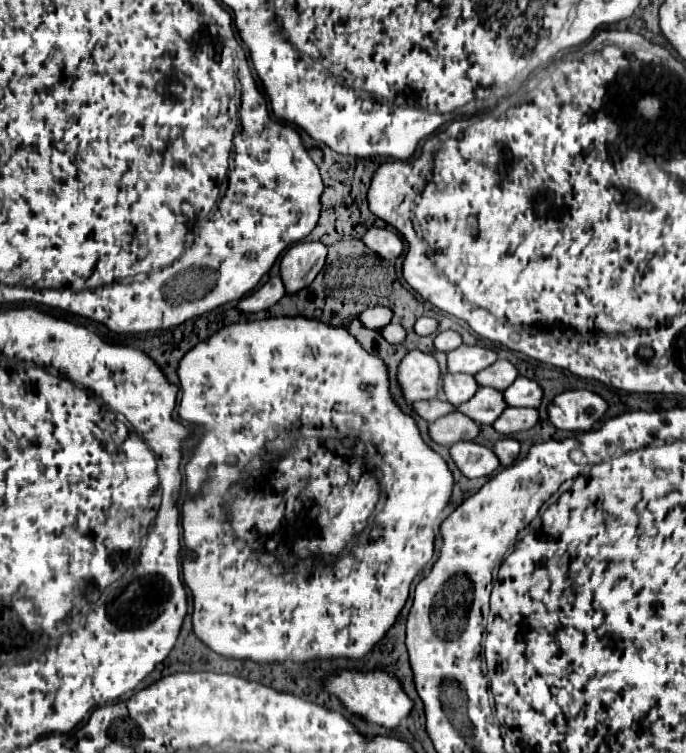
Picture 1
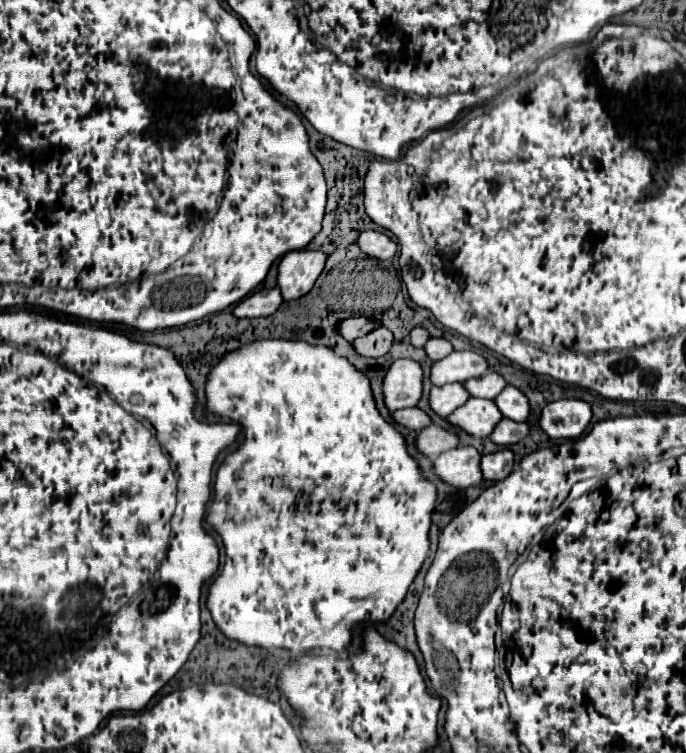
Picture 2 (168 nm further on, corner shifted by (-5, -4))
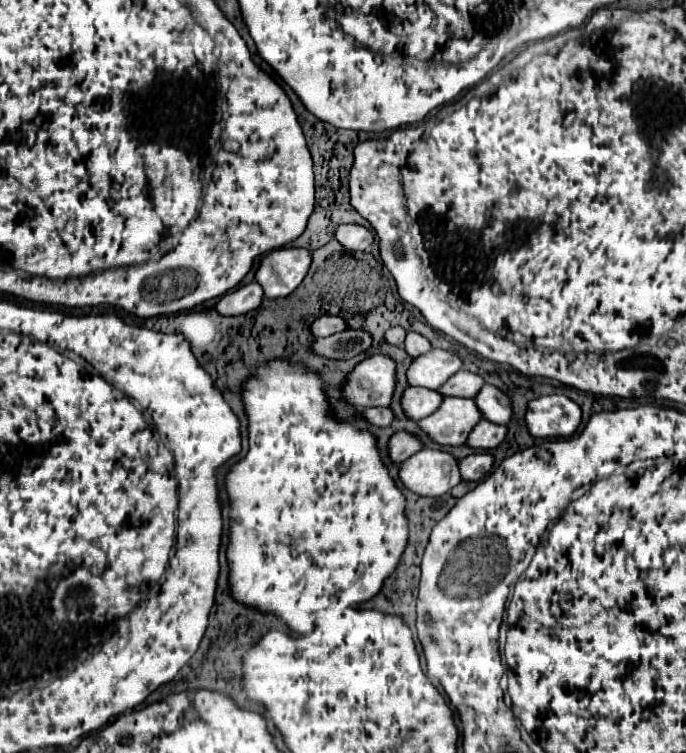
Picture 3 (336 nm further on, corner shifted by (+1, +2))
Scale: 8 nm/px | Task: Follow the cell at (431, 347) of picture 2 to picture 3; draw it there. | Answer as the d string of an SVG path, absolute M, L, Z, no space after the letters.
M410 331L410 333L406 335L404 349L406 349L406 353L408 353L408 355L418 357L418 355L422 355L422 353L428 353L428 351L432 349L432 345L430 345L430 341L428 341L424 335Z

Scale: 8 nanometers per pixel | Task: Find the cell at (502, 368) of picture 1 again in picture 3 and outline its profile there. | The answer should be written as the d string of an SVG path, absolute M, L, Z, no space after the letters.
M458 371L454 373L454 377L450 377L450 381L446 381L446 385L442 385L442 389L438 389L444 397L452 395L452 397L476 397L478 391L482 389L484 379L476 373L470 371Z

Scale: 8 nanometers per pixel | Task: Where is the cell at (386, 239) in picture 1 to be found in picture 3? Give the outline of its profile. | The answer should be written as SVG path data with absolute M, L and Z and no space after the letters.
M340 225L336 239L350 251L368 251L374 245L374 235L362 225Z

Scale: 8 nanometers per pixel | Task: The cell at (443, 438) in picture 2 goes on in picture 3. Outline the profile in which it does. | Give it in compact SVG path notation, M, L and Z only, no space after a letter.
M398 431L398 433L394 433L394 435L390 437L388 447L390 447L390 457L392 457L392 461L394 461L394 463L402 463L402 461L406 461L408 457L412 457L414 453L418 453L418 451L424 447L424 443L422 443L416 435L412 435L412 433L408 433L408 431Z

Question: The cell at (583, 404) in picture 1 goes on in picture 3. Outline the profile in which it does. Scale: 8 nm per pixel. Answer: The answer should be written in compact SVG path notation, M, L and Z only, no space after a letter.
M547 395L530 401L526 425L532 437L570 437L580 425L580 407L566 395Z

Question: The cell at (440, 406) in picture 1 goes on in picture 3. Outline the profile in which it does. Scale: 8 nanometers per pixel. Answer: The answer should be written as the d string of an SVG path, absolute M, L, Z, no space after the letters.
M372 407L372 409L366 409L364 417L370 423L378 425L378 427L388 427L394 421L394 413L392 413L390 407Z

